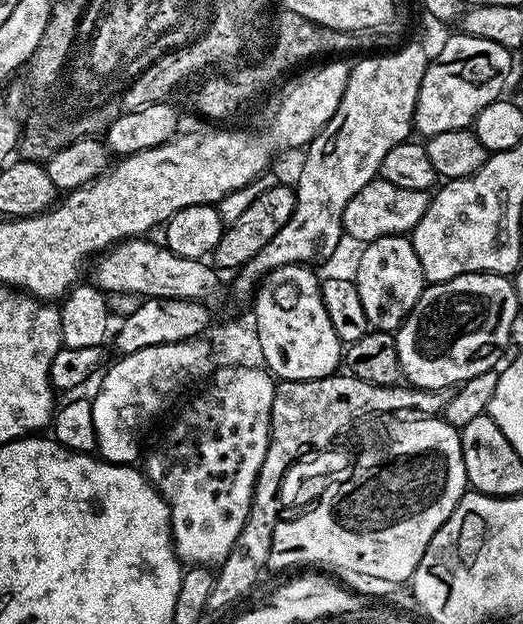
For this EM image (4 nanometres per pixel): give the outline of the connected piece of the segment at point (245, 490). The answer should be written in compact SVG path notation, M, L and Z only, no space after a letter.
M223 366L211 374L208 383L204 393L198 394L185 407L184 417L169 427L168 434L149 453L147 450L142 472L166 499L176 556L189 566L218 567L234 547L250 515L254 487L270 443L270 411L274 407L277 382L263 368Z

